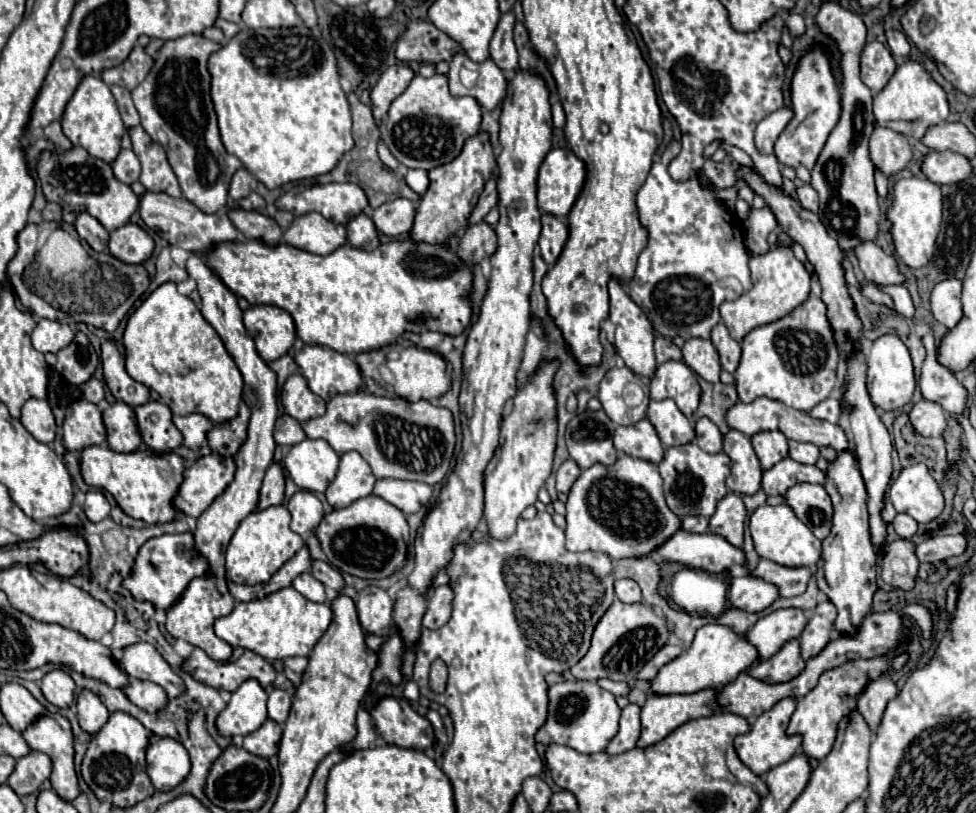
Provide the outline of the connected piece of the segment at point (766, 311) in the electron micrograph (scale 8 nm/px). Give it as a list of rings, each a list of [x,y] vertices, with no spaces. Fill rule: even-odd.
[[[776,247],[770,249],[766,255],[752,257],[750,271],[754,283],[752,289],[740,295],[736,301],[724,301],[720,305],[720,317],[736,341],[742,341],[744,335],[754,327],[782,319],[798,305],[802,305],[810,295],[810,273],[788,247]]]

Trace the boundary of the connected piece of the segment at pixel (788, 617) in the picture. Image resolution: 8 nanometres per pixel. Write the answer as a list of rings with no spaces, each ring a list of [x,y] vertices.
[[[778,609],[762,617],[744,637],[756,647],[758,661],[770,659],[788,639],[796,639],[804,625],[808,623],[804,611],[800,609]]]

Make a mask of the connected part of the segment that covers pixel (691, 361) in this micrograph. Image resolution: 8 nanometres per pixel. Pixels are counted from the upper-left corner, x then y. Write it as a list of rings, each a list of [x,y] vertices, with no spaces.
[[[690,339],[682,347],[684,363],[708,383],[720,381],[720,359],[712,341],[706,339]]]

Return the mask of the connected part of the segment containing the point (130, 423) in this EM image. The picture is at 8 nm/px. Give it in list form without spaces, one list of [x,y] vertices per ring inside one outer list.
[[[116,401],[102,411],[102,419],[108,433],[108,445],[112,451],[132,453],[140,449],[142,435],[138,431],[136,415],[132,407]]]

